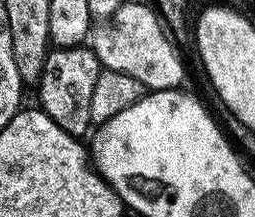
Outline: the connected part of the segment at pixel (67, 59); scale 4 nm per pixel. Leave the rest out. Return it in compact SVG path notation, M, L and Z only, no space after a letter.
M85 45L79 47L53 47L46 57L46 64L43 65L43 73L39 84L39 92L41 91L40 110L45 111L47 117L51 117L51 121L55 121L55 125L59 125L59 129L63 129L68 135L74 137L85 137L85 134L87 134L86 136L90 134L91 96L93 90L95 90L95 81L99 81L99 73L103 69L96 50L89 48L88 51L87 48L88 46Z

